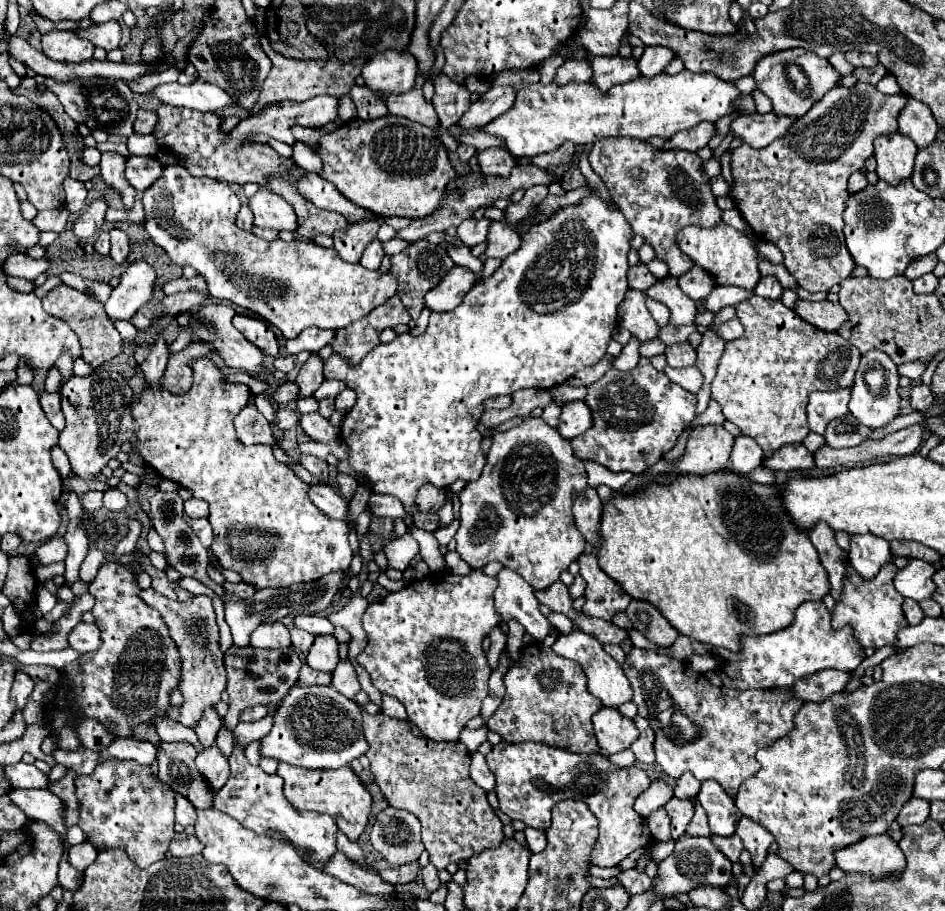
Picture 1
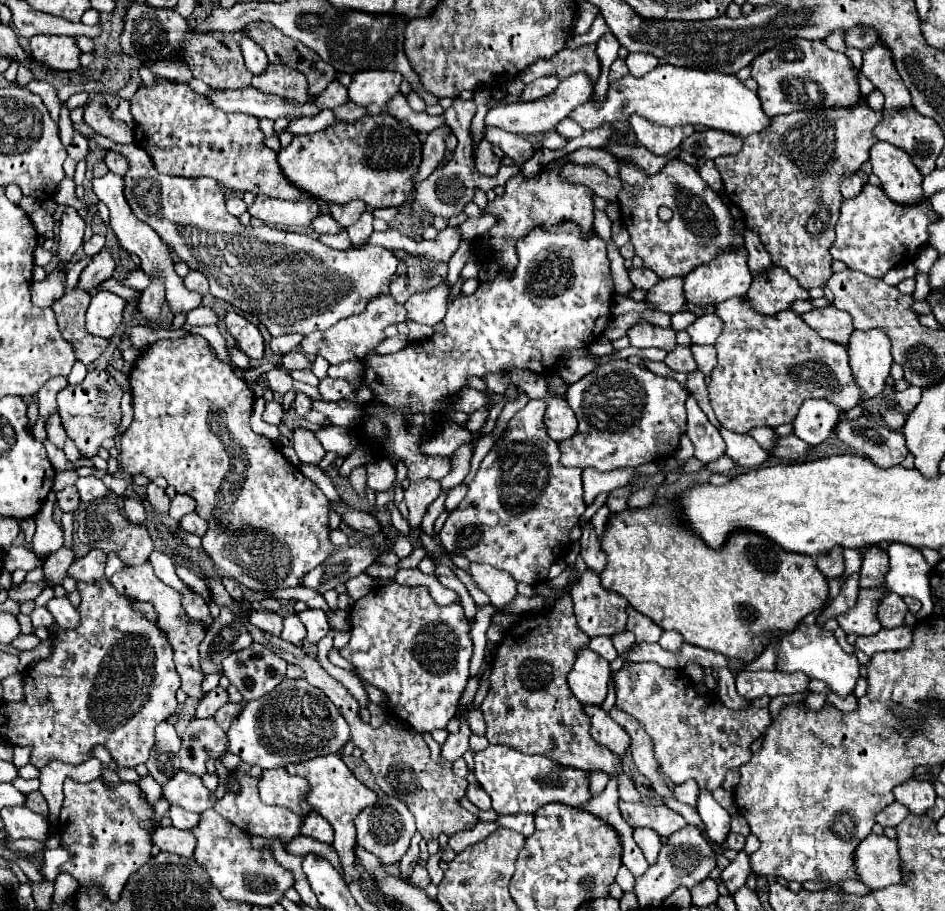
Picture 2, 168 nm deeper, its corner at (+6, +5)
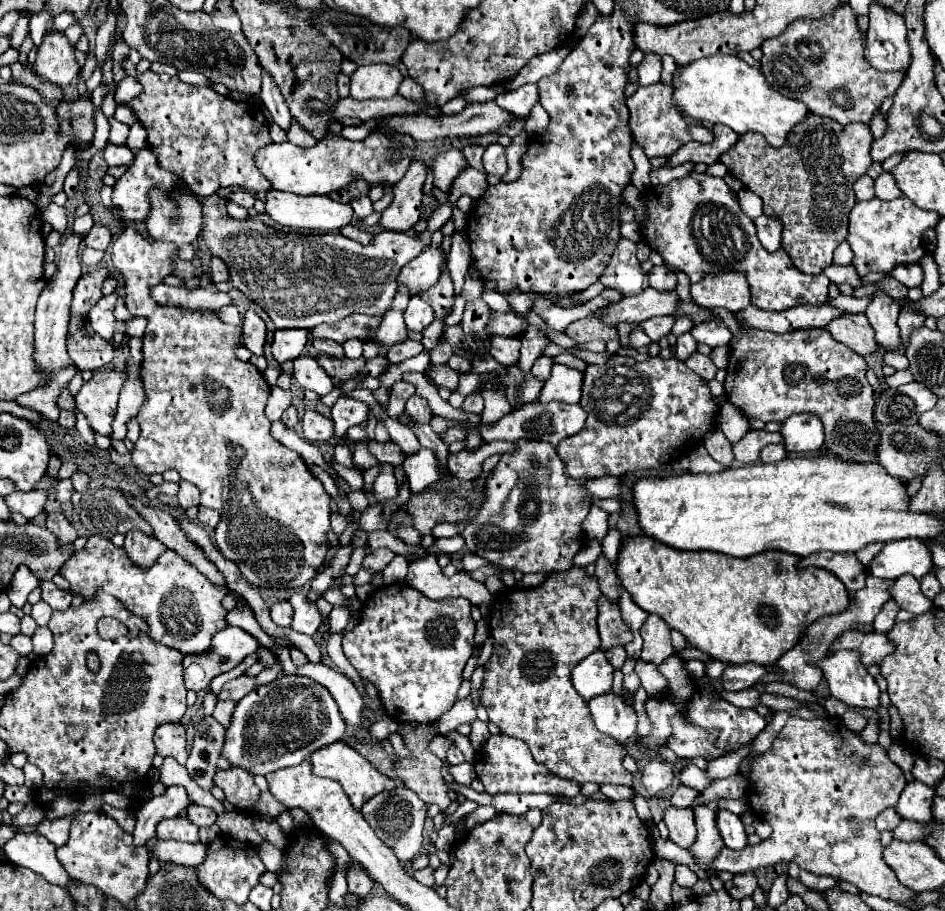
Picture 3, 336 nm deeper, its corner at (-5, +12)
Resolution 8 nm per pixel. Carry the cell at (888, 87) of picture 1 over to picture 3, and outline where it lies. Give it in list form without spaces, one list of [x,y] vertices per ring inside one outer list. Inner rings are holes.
[[[880,109],[875,111],[869,126],[874,139],[879,139],[884,135],[887,125],[884,117],[880,112]]]

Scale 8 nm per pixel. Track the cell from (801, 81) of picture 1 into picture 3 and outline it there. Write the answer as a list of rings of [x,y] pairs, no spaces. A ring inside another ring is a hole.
[[[839,5],[833,13],[819,17],[817,25],[805,19],[793,21],[779,37],[763,41],[761,71],[773,89],[785,97],[805,101],[815,115],[829,117],[841,127],[849,123],[869,125],[883,99],[895,95],[905,73],[873,69],[865,61],[863,49],[865,33],[859,31],[853,9]]]

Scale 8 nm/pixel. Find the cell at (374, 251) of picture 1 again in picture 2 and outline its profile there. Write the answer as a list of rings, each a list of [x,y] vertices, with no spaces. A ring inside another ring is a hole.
[[[364,212],[364,214],[360,216],[358,224],[354,224],[354,226],[348,228],[348,236],[350,236],[352,248],[364,248],[364,246],[368,244],[370,234],[374,232],[372,222],[374,222],[374,216],[372,216],[370,212]]]

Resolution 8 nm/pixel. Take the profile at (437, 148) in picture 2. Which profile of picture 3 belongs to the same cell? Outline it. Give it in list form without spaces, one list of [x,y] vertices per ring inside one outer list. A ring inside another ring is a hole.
[[[413,161],[401,181],[393,185],[393,201],[381,213],[379,227],[389,231],[407,231],[419,221],[419,207],[425,183],[425,163]]]

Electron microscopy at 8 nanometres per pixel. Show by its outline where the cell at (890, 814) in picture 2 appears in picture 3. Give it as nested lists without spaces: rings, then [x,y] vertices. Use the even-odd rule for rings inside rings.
[[[893,807],[885,809],[885,811],[875,819],[877,831],[893,831],[899,823],[901,823],[901,817],[897,817],[897,811],[895,811]]]

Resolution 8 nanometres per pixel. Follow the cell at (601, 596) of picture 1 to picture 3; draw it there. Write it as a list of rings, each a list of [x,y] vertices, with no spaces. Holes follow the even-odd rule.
[[[603,597],[599,599],[599,637],[601,637],[601,649],[607,651],[609,647],[615,645],[627,645],[633,637],[627,625],[621,619],[619,605],[607,605]]]

